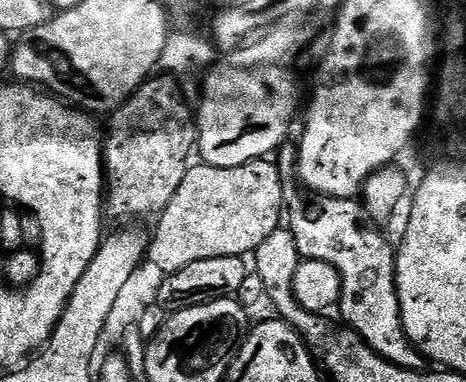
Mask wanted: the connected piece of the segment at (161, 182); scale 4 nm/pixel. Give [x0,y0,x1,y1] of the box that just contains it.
[104,73,198,218]

